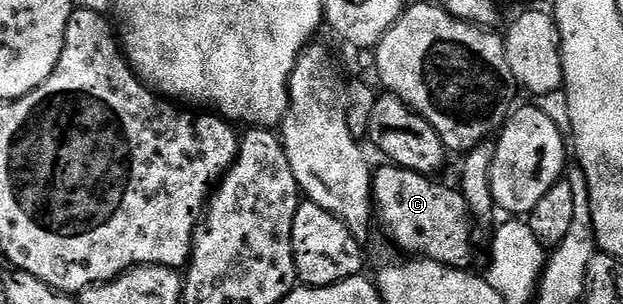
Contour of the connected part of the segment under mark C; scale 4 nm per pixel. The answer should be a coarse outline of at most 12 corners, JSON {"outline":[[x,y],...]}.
{"outline":[[391,162],[374,208],[401,253],[467,269],[463,192]]}

